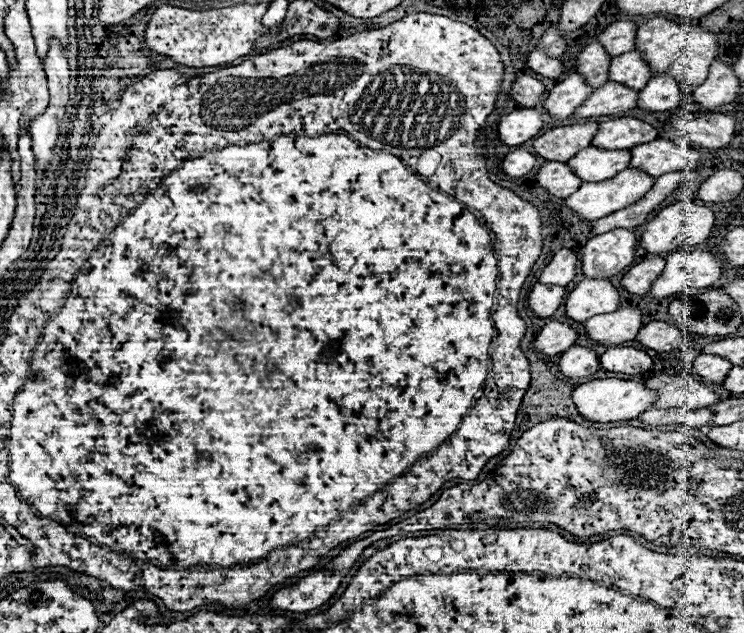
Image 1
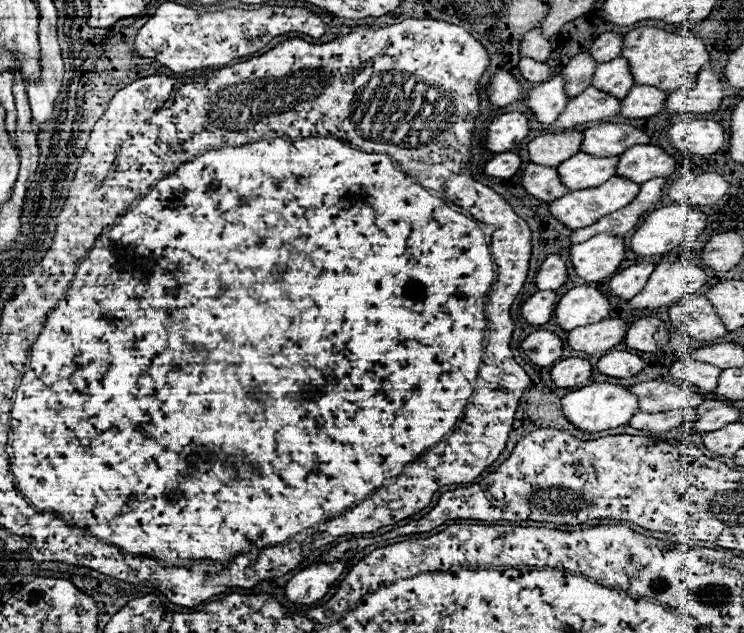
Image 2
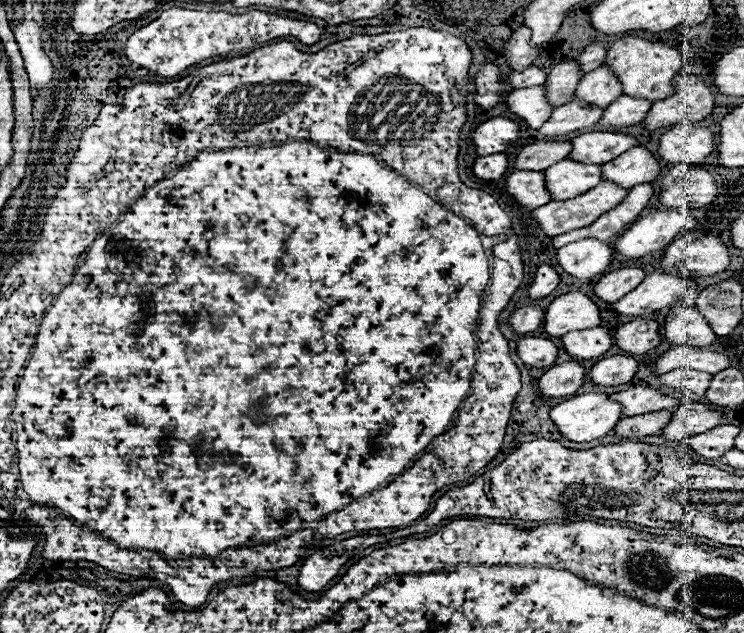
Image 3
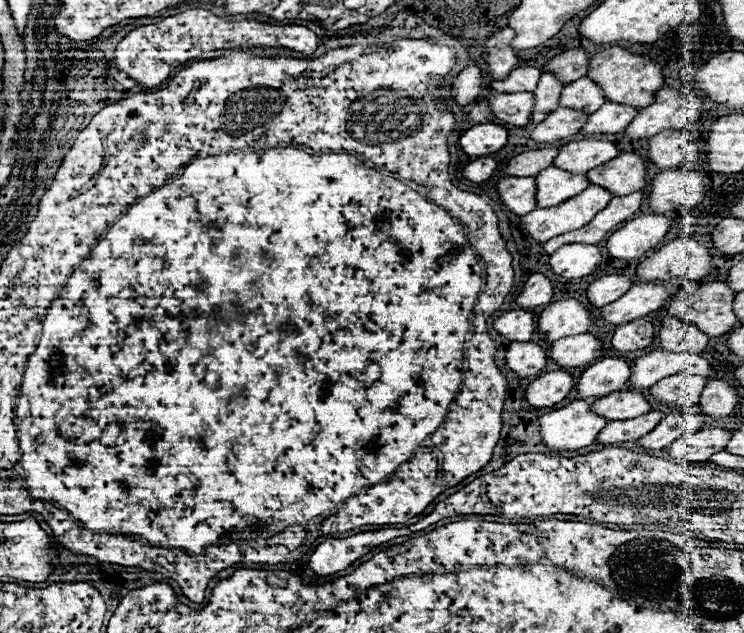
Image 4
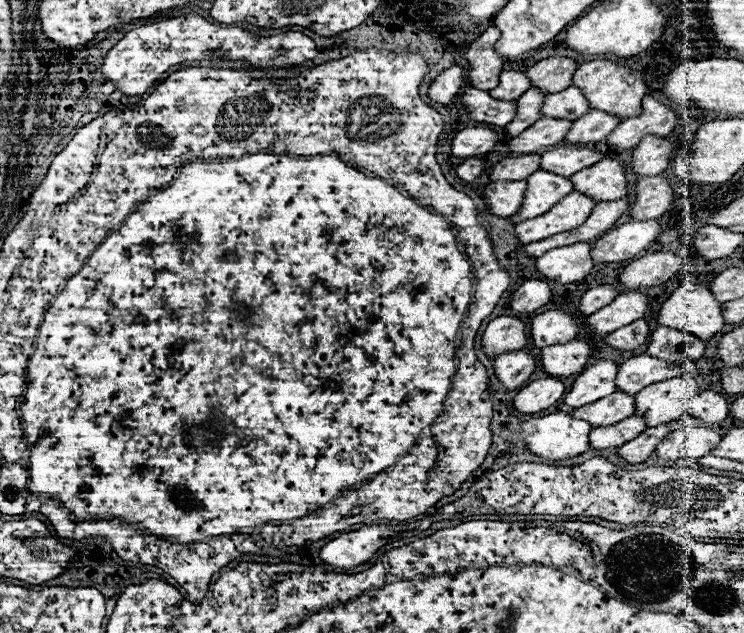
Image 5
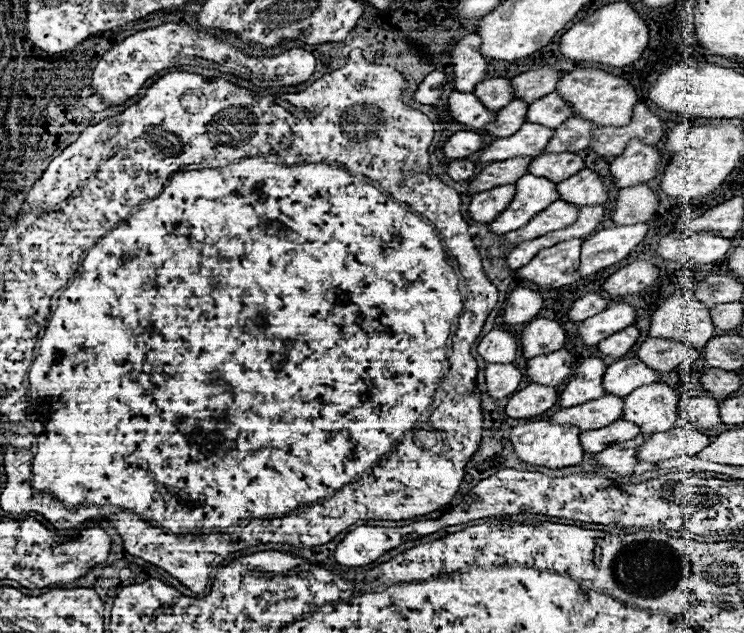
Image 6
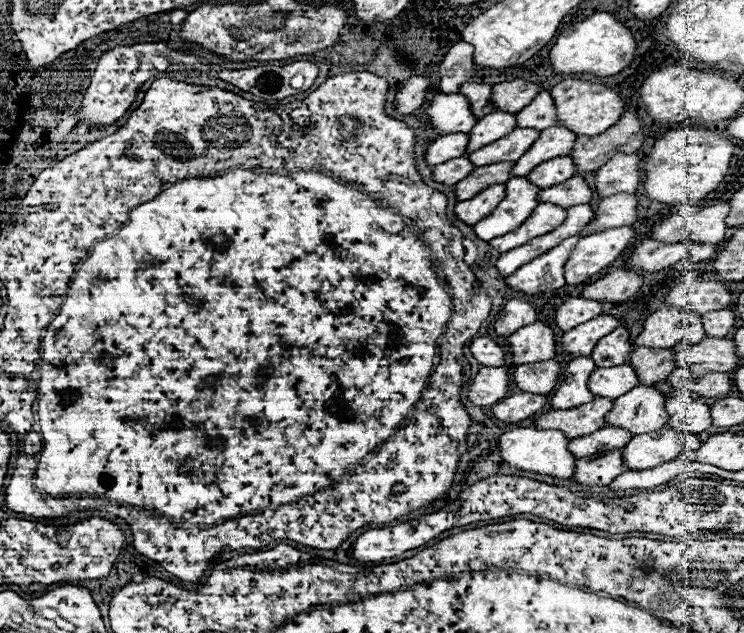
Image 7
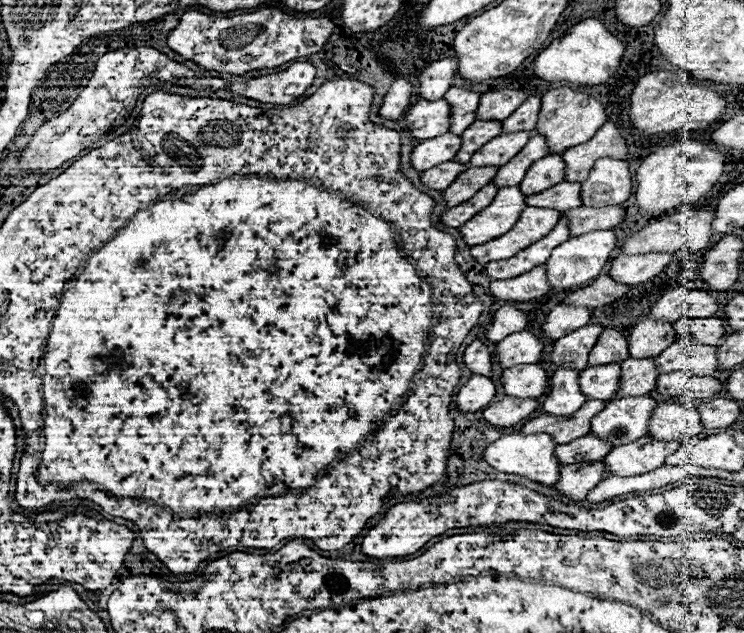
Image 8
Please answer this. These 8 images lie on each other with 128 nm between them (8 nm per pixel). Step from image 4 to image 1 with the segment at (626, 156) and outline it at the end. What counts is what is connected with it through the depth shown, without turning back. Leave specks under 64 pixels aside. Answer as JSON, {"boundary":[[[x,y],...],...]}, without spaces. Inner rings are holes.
{"boundary":[[[666,138],[634,146],[630,152],[630,166],[640,168],[650,176],[662,176],[666,172],[696,168],[700,162],[700,152],[696,148],[692,148],[690,144],[674,144]]]}

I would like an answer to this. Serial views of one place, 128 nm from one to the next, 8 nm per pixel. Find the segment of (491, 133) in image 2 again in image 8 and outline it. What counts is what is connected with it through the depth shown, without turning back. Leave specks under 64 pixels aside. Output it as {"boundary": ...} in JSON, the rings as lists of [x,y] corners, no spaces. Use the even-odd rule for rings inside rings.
{"boundary":[[[446,132],[430,140],[422,140],[412,152],[412,164],[416,170],[424,172],[428,168],[434,168],[436,164],[452,160],[452,156],[456,156],[460,146],[462,146],[462,138],[452,132]]]}

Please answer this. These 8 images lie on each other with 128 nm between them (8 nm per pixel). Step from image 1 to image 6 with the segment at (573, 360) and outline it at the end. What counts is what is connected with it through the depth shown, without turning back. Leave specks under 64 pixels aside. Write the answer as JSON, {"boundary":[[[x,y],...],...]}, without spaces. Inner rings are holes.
{"boundary":[[[528,384],[520,392],[514,392],[506,404],[506,414],[510,418],[530,418],[546,412],[558,400],[558,392],[554,386],[544,384]]]}

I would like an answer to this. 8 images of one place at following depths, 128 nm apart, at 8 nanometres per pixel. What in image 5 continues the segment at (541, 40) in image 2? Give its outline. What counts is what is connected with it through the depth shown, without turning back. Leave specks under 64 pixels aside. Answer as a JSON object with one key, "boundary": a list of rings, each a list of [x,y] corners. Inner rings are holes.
{"boundary":[[[490,26],[480,38],[476,38],[468,52],[468,80],[472,86],[480,88],[480,90],[490,90],[496,88],[500,72],[502,72],[502,58],[496,52],[496,40],[500,38],[500,30],[496,26]]]}

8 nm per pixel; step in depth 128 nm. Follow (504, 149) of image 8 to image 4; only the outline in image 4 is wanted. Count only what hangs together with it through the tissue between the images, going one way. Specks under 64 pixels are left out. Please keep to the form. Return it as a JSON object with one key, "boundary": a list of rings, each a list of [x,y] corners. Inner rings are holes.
{"boundary":[[[558,108],[550,112],[546,120],[536,124],[532,128],[532,140],[534,142],[556,142],[568,136],[574,136],[580,132],[584,122],[588,120],[588,114],[574,110],[574,108]]]}

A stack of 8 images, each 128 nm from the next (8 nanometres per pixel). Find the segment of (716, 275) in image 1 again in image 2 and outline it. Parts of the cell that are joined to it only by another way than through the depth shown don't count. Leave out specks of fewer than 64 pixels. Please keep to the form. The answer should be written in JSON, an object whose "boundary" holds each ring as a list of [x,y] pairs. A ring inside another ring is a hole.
{"boundary":[[[662,262],[656,266],[654,274],[650,276],[648,284],[644,286],[644,290],[640,294],[636,294],[636,298],[630,300],[630,304],[634,308],[658,308],[658,306],[666,306],[670,302],[676,302],[680,296],[690,294],[690,292],[698,292],[704,284],[708,282],[706,270],[694,262]]]}

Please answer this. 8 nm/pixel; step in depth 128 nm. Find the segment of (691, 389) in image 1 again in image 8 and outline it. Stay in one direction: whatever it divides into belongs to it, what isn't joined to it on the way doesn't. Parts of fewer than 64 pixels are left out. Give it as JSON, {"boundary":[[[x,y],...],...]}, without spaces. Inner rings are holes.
{"boundary":[[[588,400],[578,412],[570,416],[550,416],[542,414],[538,418],[532,418],[530,422],[524,424],[522,432],[548,432],[558,444],[572,442],[580,436],[590,434],[590,420],[602,412],[606,406],[604,400]]]}

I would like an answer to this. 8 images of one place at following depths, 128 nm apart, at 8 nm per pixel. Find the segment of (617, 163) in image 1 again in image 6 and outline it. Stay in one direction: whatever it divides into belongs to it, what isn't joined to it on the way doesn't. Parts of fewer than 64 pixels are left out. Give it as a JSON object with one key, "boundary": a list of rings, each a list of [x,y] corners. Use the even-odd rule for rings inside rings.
{"boundary":[[[524,174],[516,182],[516,198],[494,222],[490,222],[490,230],[496,234],[518,230],[558,198],[560,194],[556,190],[556,182],[542,176]]]}

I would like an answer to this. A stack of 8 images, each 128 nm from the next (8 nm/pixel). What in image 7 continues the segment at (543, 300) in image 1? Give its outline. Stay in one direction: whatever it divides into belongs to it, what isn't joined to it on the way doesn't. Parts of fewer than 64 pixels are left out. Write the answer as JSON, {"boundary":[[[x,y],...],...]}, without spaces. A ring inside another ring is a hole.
{"boundary":[[[482,336],[472,340],[470,352],[482,366],[504,366],[506,364],[506,354],[500,344],[496,344],[490,336]]]}

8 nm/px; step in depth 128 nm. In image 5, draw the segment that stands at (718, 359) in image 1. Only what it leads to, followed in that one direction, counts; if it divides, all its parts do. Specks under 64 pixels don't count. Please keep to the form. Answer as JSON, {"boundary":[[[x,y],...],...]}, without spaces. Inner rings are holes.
{"boundary":[[[688,376],[656,382],[636,394],[636,414],[644,416],[650,428],[676,422],[688,412],[688,404],[696,394],[698,382]]]}

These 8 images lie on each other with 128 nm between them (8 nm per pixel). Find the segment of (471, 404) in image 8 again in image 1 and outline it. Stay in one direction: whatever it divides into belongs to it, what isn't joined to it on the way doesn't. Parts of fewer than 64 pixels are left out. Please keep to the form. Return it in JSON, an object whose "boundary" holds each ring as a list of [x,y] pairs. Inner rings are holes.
{"boundary":[[[550,320],[538,334],[534,346],[536,350],[540,350],[542,354],[548,356],[556,356],[560,352],[564,352],[568,346],[572,346],[578,338],[578,332],[560,320]]]}

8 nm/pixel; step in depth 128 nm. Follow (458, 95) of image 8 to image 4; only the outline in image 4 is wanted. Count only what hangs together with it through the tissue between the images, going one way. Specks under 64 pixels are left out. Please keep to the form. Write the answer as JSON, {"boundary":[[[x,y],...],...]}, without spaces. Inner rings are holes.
{"boundary":[[[516,68],[506,80],[494,80],[490,86],[496,92],[532,92],[540,80],[538,68]]]}

